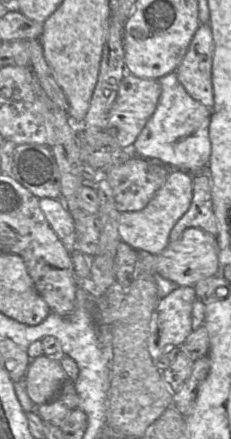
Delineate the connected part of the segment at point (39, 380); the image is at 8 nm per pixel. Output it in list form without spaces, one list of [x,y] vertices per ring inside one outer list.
[[[41,355],[31,359],[24,384],[28,396],[37,406],[53,399],[67,380],[60,362]]]

